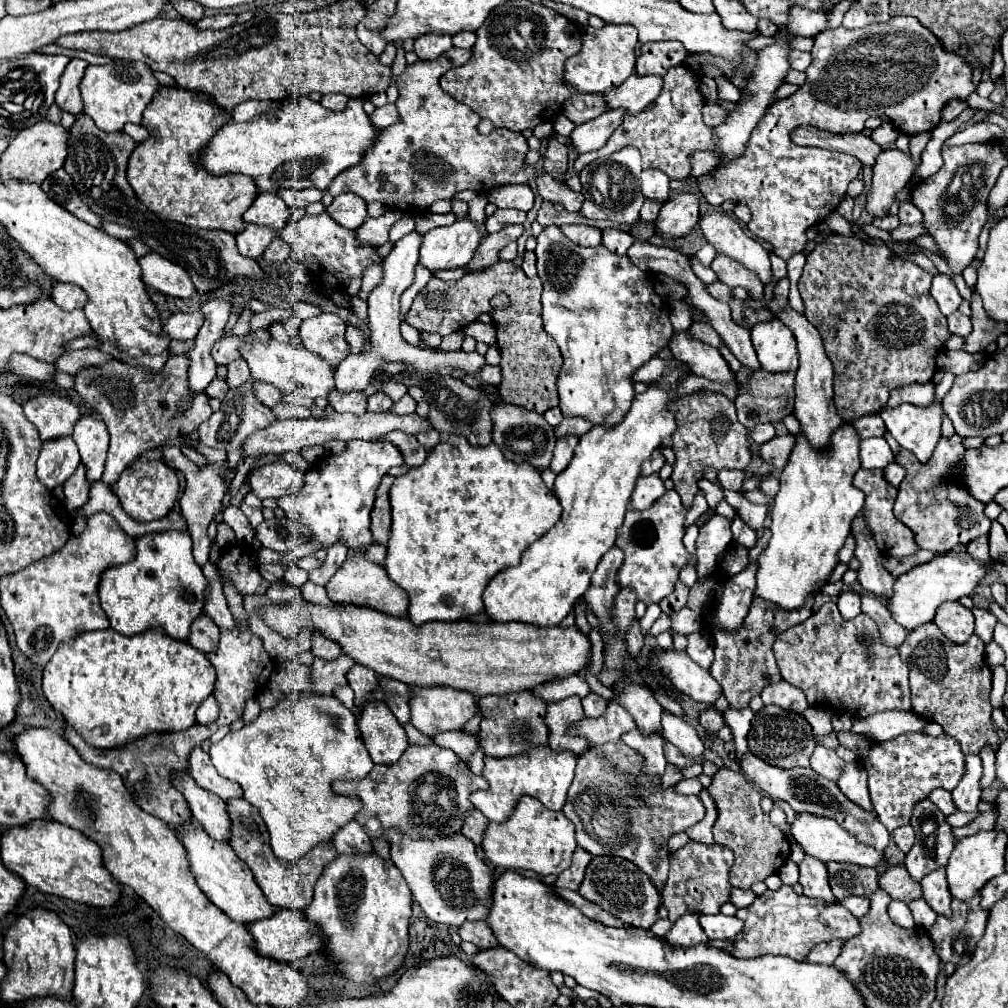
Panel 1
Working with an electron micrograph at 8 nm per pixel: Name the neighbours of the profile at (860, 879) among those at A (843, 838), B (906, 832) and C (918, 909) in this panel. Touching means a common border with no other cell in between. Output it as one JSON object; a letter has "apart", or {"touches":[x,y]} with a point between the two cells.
{"A":{"touches":[851,863]},"B":"apart","C":"apart"}

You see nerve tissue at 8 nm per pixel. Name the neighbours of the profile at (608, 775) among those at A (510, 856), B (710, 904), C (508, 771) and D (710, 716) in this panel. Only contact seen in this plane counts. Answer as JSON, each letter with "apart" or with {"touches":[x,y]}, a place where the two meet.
{"A":{"touches":[573,825]},"B":{"touches":[667,874]},"C":{"touches":[571,783]},"D":"apart"}

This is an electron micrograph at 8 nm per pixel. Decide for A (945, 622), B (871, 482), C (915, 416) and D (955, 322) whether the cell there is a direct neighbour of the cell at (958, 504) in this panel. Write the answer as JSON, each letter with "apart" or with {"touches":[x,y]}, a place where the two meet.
{"A":"apart","B":{"touches":[903,522]},"C":{"touches":[917,457]},"D":"apart"}

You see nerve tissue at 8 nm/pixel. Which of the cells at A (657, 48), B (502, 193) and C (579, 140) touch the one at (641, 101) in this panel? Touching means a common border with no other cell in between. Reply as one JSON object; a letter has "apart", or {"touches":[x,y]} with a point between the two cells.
{"A":{"touches":[648,74]},"B":"apart","C":{"touches":[619,108]}}

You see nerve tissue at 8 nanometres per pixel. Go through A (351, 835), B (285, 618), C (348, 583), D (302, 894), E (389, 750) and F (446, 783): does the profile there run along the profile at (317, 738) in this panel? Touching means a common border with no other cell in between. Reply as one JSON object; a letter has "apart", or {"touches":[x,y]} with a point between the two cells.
{"A":{"touches":[341,826]},"B":"apart","C":"apart","D":{"touches":[269,836]},"E":{"touches":[363,741]},"F":{"touches":[350,795]}}

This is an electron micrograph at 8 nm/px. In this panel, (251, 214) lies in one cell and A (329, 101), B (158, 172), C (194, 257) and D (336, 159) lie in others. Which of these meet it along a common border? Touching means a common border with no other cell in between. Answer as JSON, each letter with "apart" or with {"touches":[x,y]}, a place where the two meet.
{"A":"apart","B":{"touches":[249,207]},"C":"apart","D":{"touches":[268,191]}}

